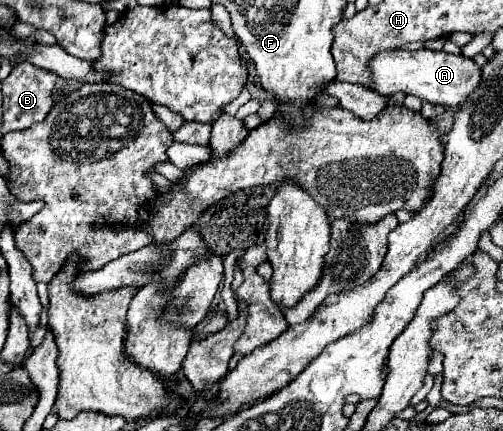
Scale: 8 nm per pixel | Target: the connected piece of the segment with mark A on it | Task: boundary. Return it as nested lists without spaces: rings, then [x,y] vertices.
[[[384,51],[378,53],[372,63],[372,89],[378,91],[380,95],[392,95],[392,93],[406,93],[406,95],[416,95],[424,101],[430,101],[434,105],[444,105],[444,107],[462,107],[466,99],[474,93],[474,87],[482,81],[482,69],[468,57],[464,55],[450,55],[444,51]]]

